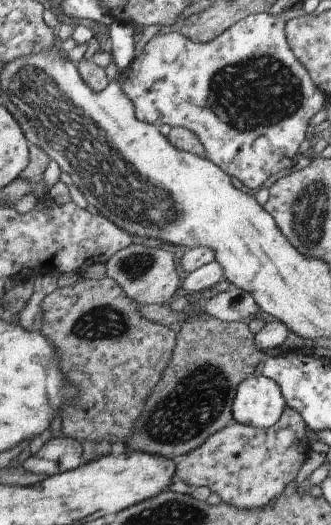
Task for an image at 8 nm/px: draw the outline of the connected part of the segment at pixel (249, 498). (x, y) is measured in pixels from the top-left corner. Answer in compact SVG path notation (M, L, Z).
M285 407L281 412L281 418L269 426L269 428L258 429L252 426L242 425L229 420L225 428L211 434L197 450L191 450L184 454L183 458L176 464L176 475L189 489L197 486L205 486L210 492L215 492L222 502L229 506L237 506L241 509L261 508L267 502L271 502L277 494L281 494L289 482L293 483L301 464L310 452L310 446L305 434L305 422L301 420L298 411Z

